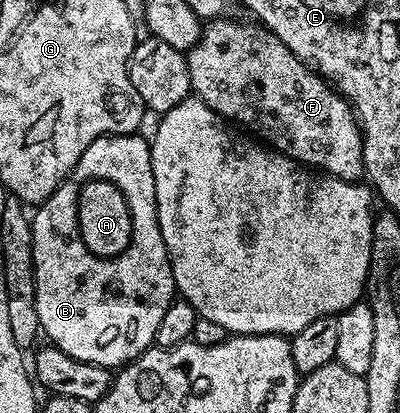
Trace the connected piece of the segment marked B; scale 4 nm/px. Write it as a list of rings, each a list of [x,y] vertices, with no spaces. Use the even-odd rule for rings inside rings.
[[[140,134],[131,136],[103,136],[94,142],[90,142],[90,146],[86,146],[86,154],[82,154],[82,158],[78,158],[78,162],[74,166],[71,177],[63,180],[54,190],[54,194],[50,194],[50,198],[46,198],[31,213],[32,222],[32,271],[36,274],[36,309],[38,310],[38,322],[40,323],[41,333],[46,337],[49,336],[51,347],[60,348],[66,354],[70,354],[70,358],[78,358],[78,362],[90,362],[97,364],[109,370],[119,369],[130,360],[135,360],[137,356],[147,352],[153,347],[156,339],[156,331],[162,322],[162,318],[166,314],[169,304],[173,303],[174,293],[176,292],[176,283],[172,277],[172,262],[168,259],[168,251],[166,250],[166,242],[162,238],[162,230],[158,226],[158,210],[156,209],[156,191],[154,190],[154,170],[152,169],[152,145],[147,139],[144,140]],[[87,180],[105,180],[114,186],[118,186],[118,190],[122,190],[122,194],[128,203],[130,210],[130,218],[132,219],[132,241],[129,242],[127,250],[121,256],[111,258],[101,258],[92,255],[86,250],[86,246],[80,237],[78,230],[78,210],[76,209],[76,196],[80,193],[80,185]]]

